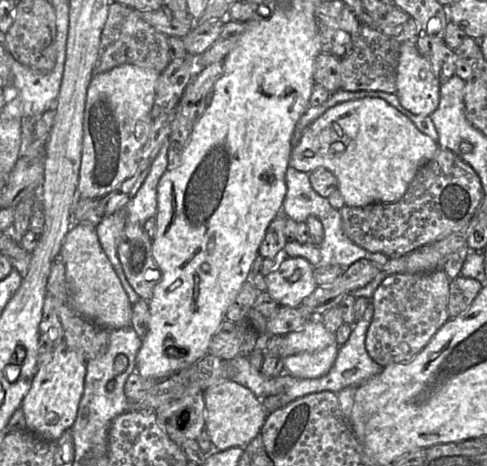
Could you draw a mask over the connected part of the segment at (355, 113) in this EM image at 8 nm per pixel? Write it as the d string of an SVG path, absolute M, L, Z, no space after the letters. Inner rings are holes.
M362 98L339 103L326 110L308 125L298 144L291 150L289 167L311 173L318 168L329 170L338 181L338 190L345 205L363 207L373 203L399 201L418 170L430 161L440 147L419 131L413 122L381 98Z

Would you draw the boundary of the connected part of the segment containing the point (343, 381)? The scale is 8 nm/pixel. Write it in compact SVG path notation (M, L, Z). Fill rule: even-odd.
M370 302L364 313L363 318L357 323L353 324L353 330L348 341L344 345L340 346L335 363L326 375L315 379L299 379L291 376L293 380L288 380L288 385L286 386L286 390L284 392L290 398L289 403L300 397L312 393L318 393L323 391L339 393L346 387L359 386L360 384L380 374L383 371L384 367L376 363L370 357L365 347L366 335L372 322L373 315L374 306Z

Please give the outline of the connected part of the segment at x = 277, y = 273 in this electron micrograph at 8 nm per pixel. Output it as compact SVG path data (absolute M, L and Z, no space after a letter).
M282 257L277 267L265 276L266 292L279 304L296 308L318 286L314 267L302 257Z

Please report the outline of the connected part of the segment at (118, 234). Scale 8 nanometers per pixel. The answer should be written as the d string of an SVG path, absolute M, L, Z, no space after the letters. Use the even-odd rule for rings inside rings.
M122 208L103 219L97 226L95 226L95 230L104 253L117 274L130 303L133 305L138 302L141 297L129 284L117 253L126 223L127 212L125 208Z

